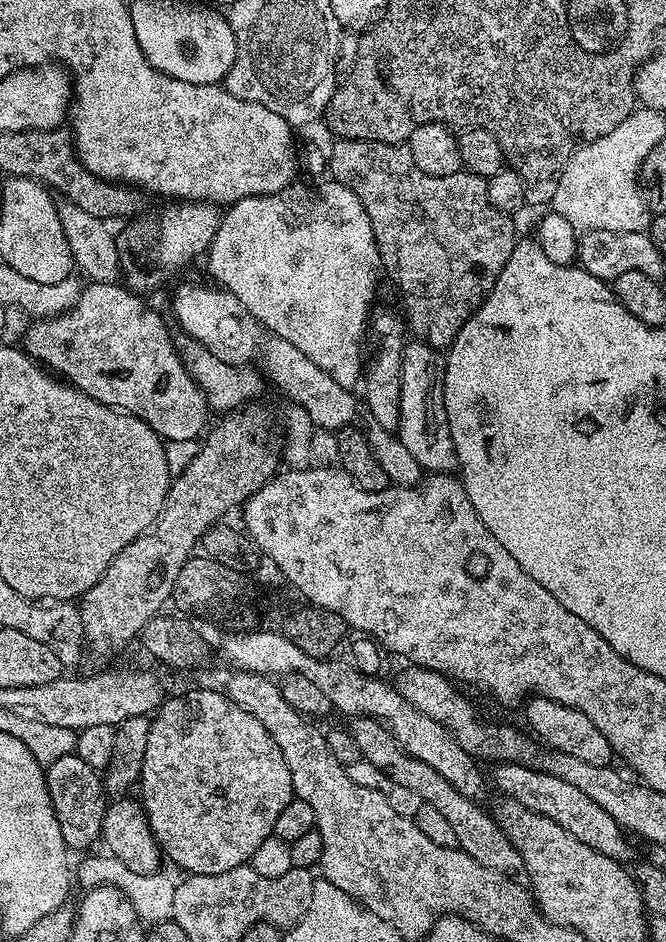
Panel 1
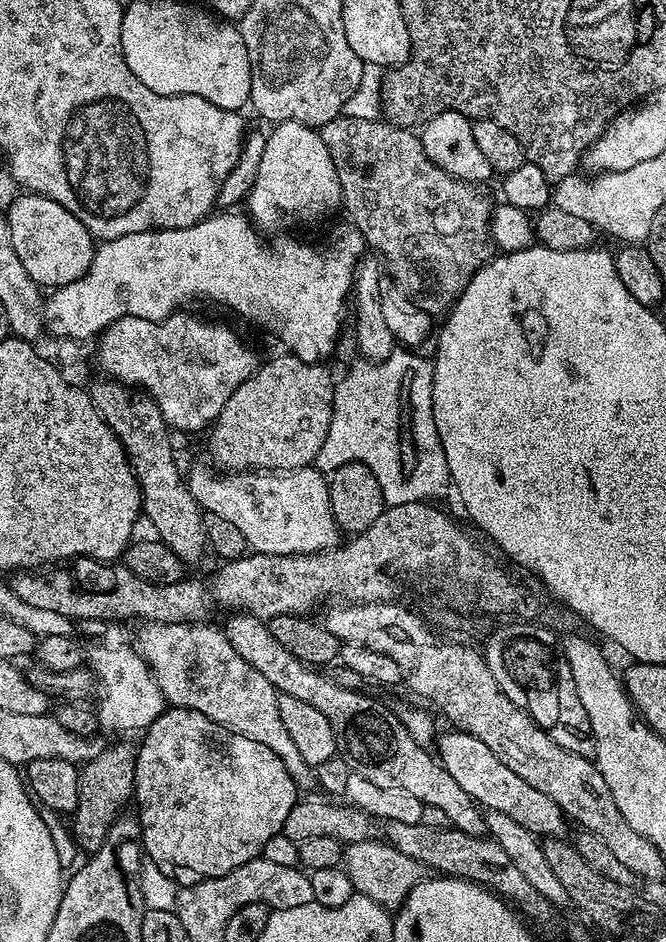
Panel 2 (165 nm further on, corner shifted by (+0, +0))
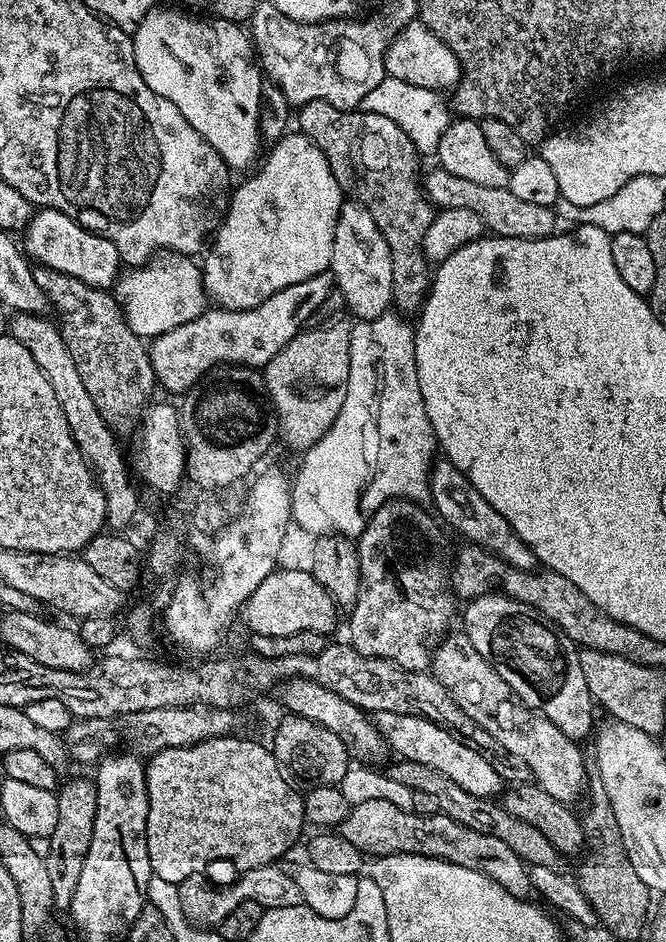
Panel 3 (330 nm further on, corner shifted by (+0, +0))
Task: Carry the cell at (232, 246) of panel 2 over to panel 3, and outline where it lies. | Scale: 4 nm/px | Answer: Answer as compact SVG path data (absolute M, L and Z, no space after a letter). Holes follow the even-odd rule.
M156 254L148 263L125 271L114 285L114 295L130 330L141 338L166 334L166 330L174 330L174 326L182 326L182 322L190 322L206 311L201 265L195 259L179 254Z

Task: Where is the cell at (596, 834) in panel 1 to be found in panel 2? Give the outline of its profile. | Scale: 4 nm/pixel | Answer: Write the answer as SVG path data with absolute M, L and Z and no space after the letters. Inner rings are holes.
M441 731L438 736L440 765L446 770L446 774L454 777L458 786L462 786L462 790L466 790L466 794L470 794L470 798L476 801L481 809L507 814L514 818L514 822L526 826L526 830L541 838L564 838L569 835L567 832L570 824L564 811L550 798L546 798L542 790L534 790L530 782L518 778L518 774L514 774L514 770L510 770L510 766L506 766L498 758L498 754L490 750L490 746L486 746L486 742L474 738L474 734L469 732L447 731Z

